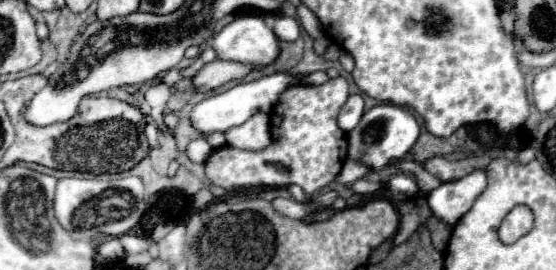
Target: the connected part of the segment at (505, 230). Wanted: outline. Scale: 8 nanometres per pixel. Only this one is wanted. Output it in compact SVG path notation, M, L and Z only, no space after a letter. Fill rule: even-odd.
M525 205L513 208L503 219L498 235L503 243L515 243L519 237L529 233L533 229L534 216Z

